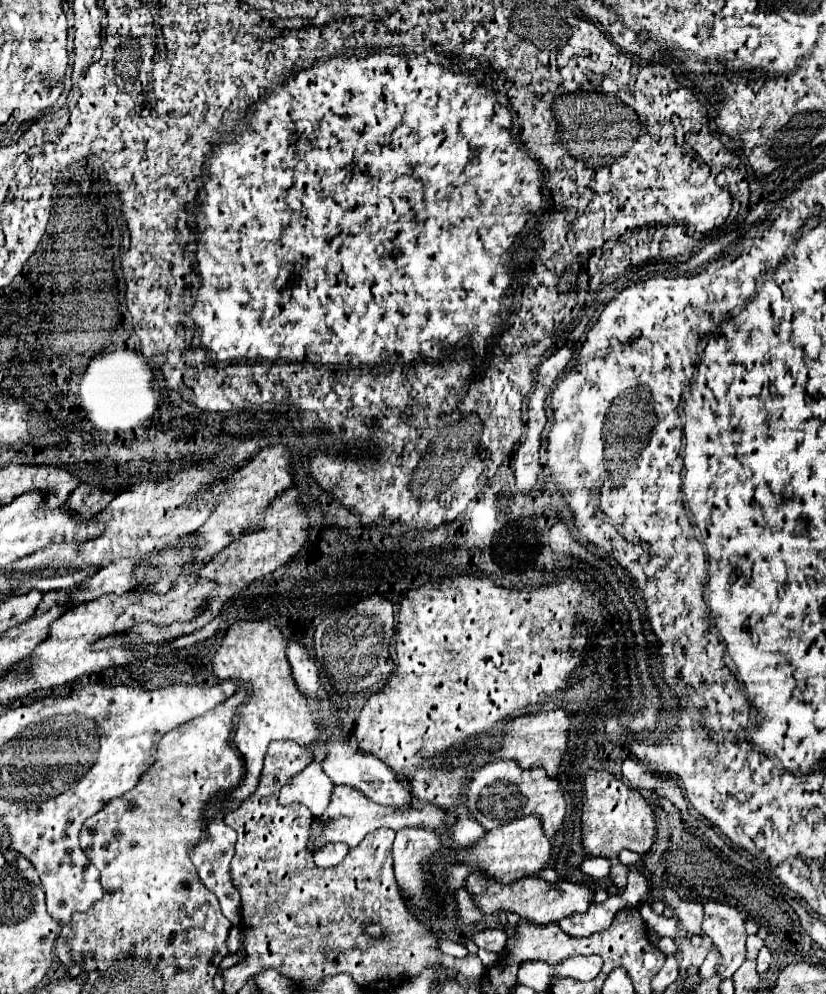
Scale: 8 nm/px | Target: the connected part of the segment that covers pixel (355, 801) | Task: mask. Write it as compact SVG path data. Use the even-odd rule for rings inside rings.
M335 786L328 810L322 816L316 816L312 822L310 830L310 840L308 840L308 850L314 854L316 850L324 848L328 842L344 842L348 848L354 848L362 842L362 838L378 828L392 828L400 830L404 826L420 826L420 828L430 828L430 830L442 830L446 814L436 808L434 804L426 804L422 810L418 808L408 808L408 810L394 810L386 806L378 806L372 800L368 800L362 792L350 786Z

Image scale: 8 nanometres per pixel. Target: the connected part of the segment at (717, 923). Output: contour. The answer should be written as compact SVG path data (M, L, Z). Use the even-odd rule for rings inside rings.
M708 902L704 904L704 920L700 928L720 952L722 960L716 966L716 976L732 978L746 956L746 930L742 914L732 906Z

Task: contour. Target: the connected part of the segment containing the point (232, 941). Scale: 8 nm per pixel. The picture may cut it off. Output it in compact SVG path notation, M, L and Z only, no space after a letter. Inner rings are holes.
M232 925L227 939L228 954L236 953L242 948L242 931L239 926Z

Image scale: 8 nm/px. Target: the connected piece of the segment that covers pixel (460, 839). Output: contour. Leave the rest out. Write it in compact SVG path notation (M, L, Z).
M456 818L456 822L448 826L446 838L450 838L456 846L470 846L474 840L480 840L480 836L484 836L482 832L486 830L476 824L474 818Z

